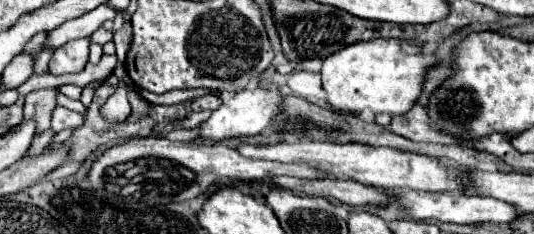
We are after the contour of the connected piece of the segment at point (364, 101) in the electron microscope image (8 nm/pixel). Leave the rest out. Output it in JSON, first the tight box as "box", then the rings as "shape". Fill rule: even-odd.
{"box":[319,39,435,115],"shape":[[[371,39],[363,43],[349,45],[339,53],[327,57],[319,71],[323,81],[323,91],[327,93],[327,103],[337,111],[361,113],[371,109],[375,115],[399,115],[419,99],[423,75],[435,57],[425,53],[421,47],[407,41],[393,39]]]}

